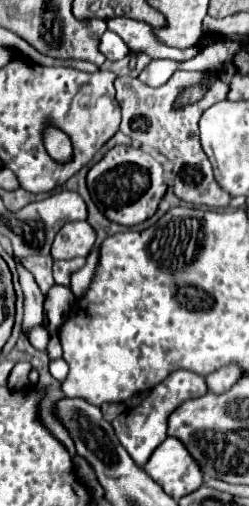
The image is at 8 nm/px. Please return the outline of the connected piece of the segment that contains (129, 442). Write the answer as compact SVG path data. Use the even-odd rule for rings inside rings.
M178 369L174 371L170 377L166 377L158 387L154 387L144 399L140 405L136 407L130 407L126 409L122 415L118 415L114 421L112 421L112 427L114 427L114 433L116 437L120 439L122 447L130 453L132 461L142 467L150 455L154 453L154 449L168 437L166 435L166 427L168 427L168 417L170 413L180 405L184 403L186 399L202 397L208 393L208 385L206 385L206 377L198 375L198 373L192 373L192 371L184 371L184 369Z

